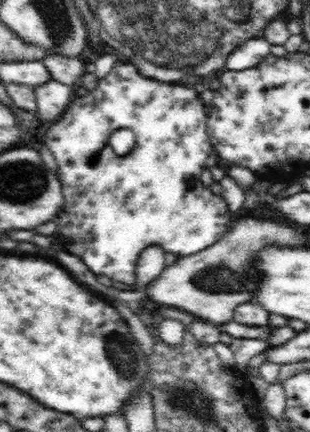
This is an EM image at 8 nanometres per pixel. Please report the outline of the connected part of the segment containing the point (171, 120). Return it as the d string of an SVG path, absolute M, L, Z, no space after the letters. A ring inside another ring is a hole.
M95 32L92 35L96 35L100 38L102 35L103 41L112 45L114 49L118 49L118 53L124 57L124 61L132 63L132 65L126 65L125 63L116 63L110 72L103 78L99 79L98 85L95 89L90 90L88 95L84 97L74 97L72 103L69 103L68 109L65 111L62 117L54 122L50 123L49 128L44 131L44 142L48 150L51 151L56 164L58 164L58 174L60 174L60 180L62 184L62 191L64 194L64 209L60 215L58 221L58 231L60 231L60 237L62 237L62 243L66 247L68 253L76 255L82 259L82 263L94 273L94 275L106 275L114 281L120 281L120 283L127 283L132 285L136 281L135 267L137 266L138 257L150 245L160 245L164 252L174 253L178 258L195 254L198 251L203 251L206 247L214 245L216 241L220 241L224 235L226 235L229 227L232 225L232 213L228 210L228 204L224 201L221 195L214 194L210 188L201 181L202 172L205 170L204 163L208 159L208 155L213 151L213 146L209 140L208 121L209 116L207 115L207 109L201 100L201 96L194 87L184 87L184 85L178 85L178 83L172 83L176 79L180 79L184 71L184 67L180 69L170 69L170 67L160 67L160 65L154 65L154 63L148 63L146 59L142 59L140 55L136 55L132 49L120 45L118 41L114 41L108 33ZM118 129L132 129L136 133L136 147L127 153L126 155L120 156L114 152L112 147L109 145L109 138L114 131Z

